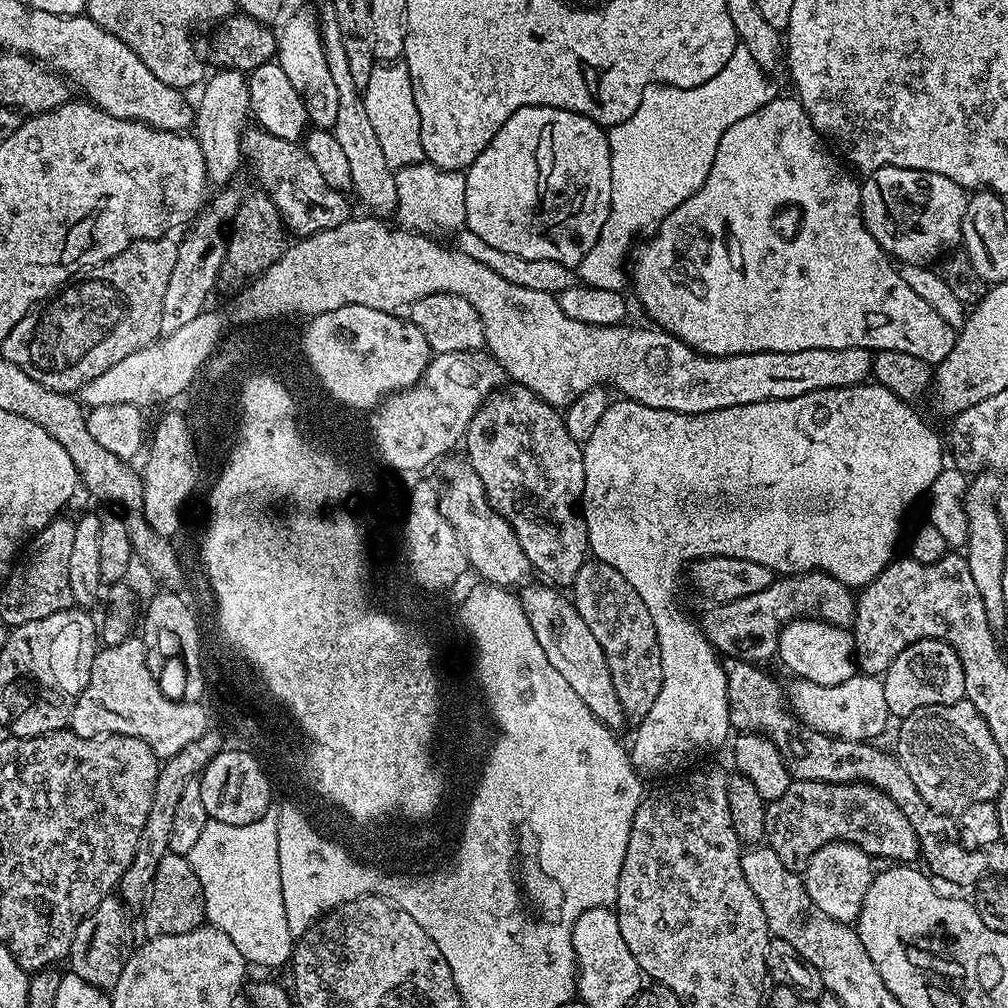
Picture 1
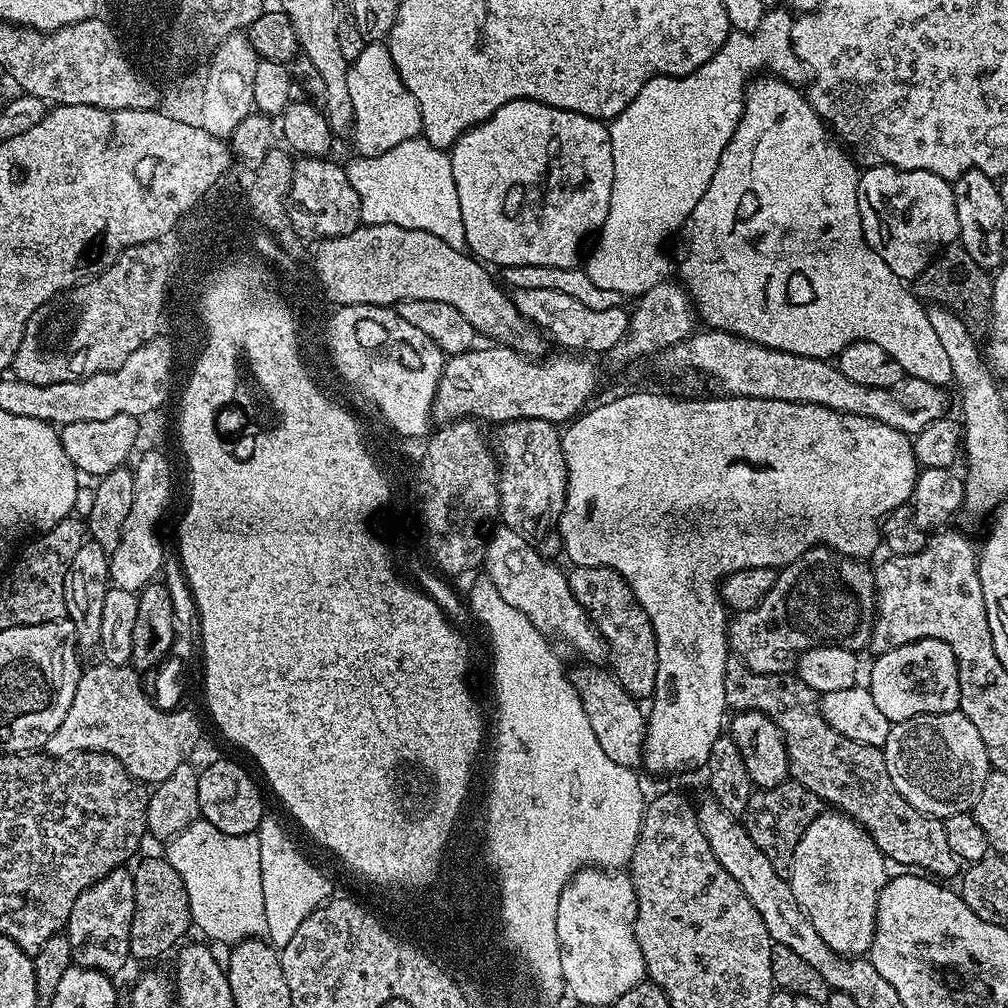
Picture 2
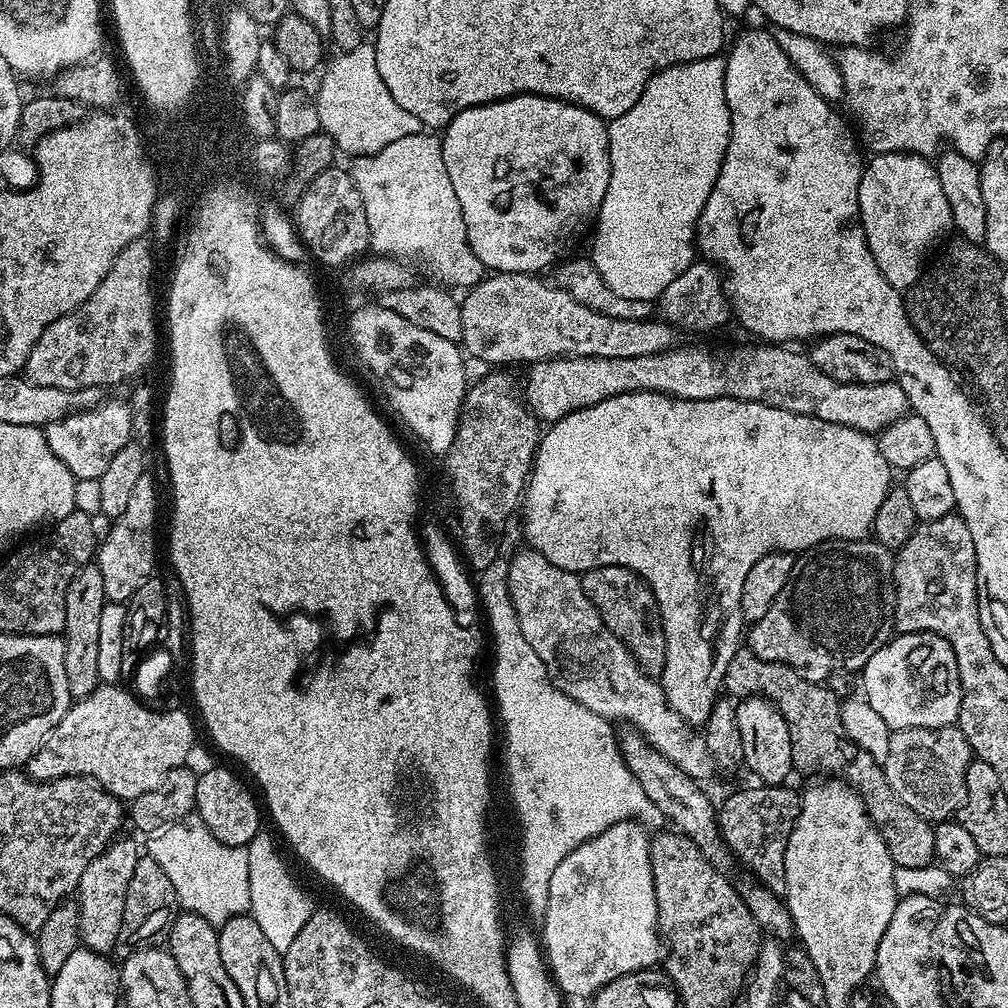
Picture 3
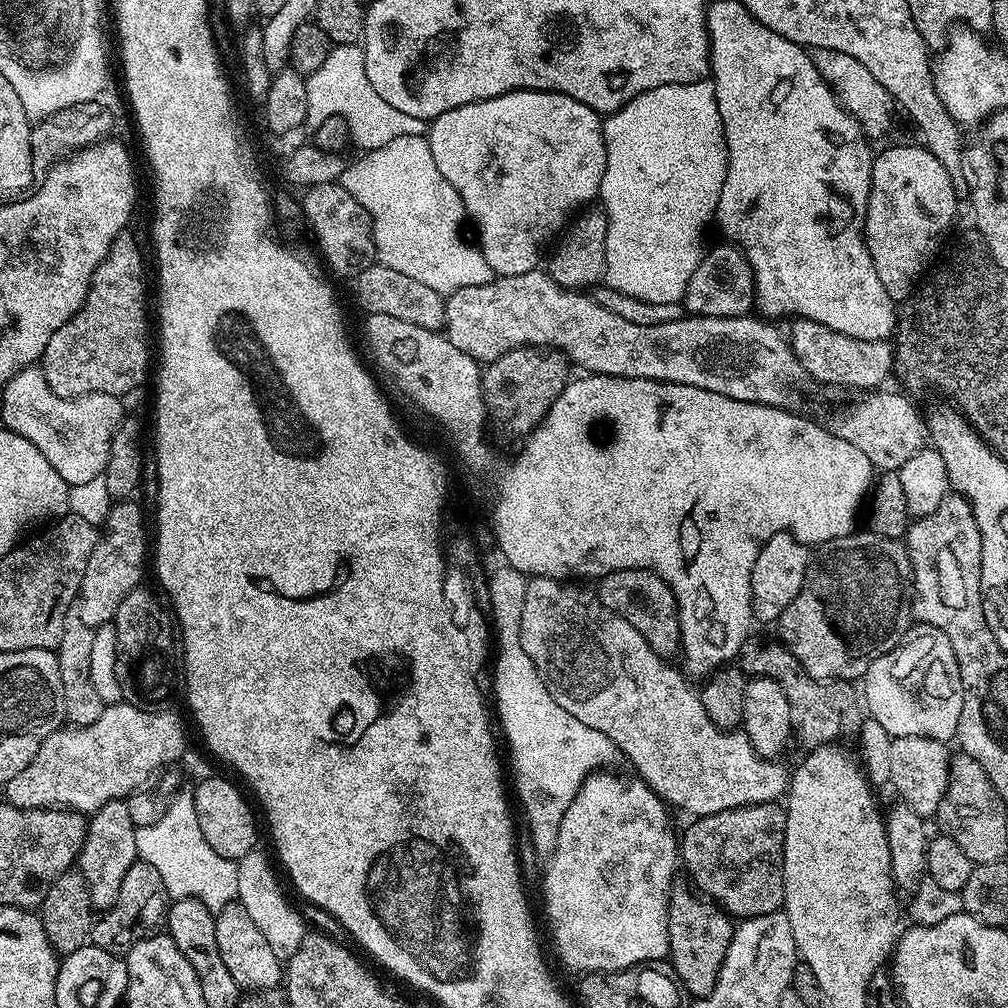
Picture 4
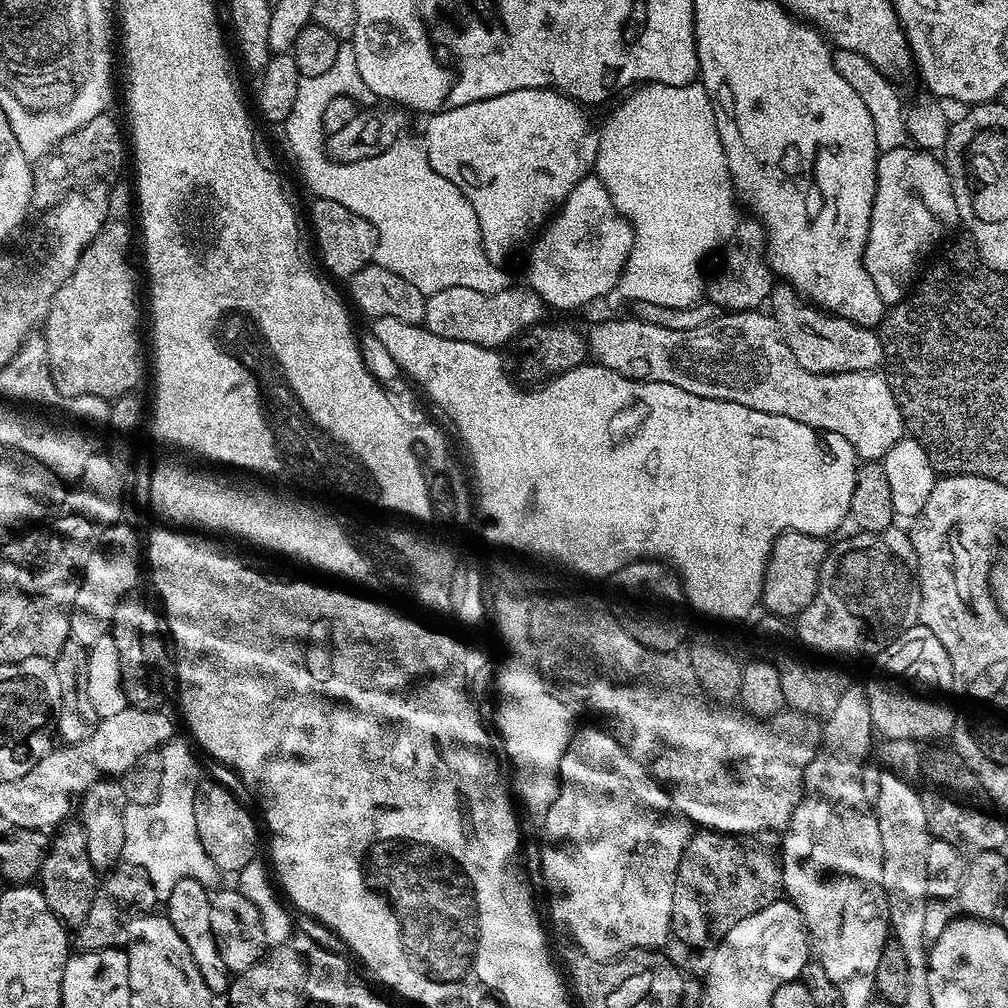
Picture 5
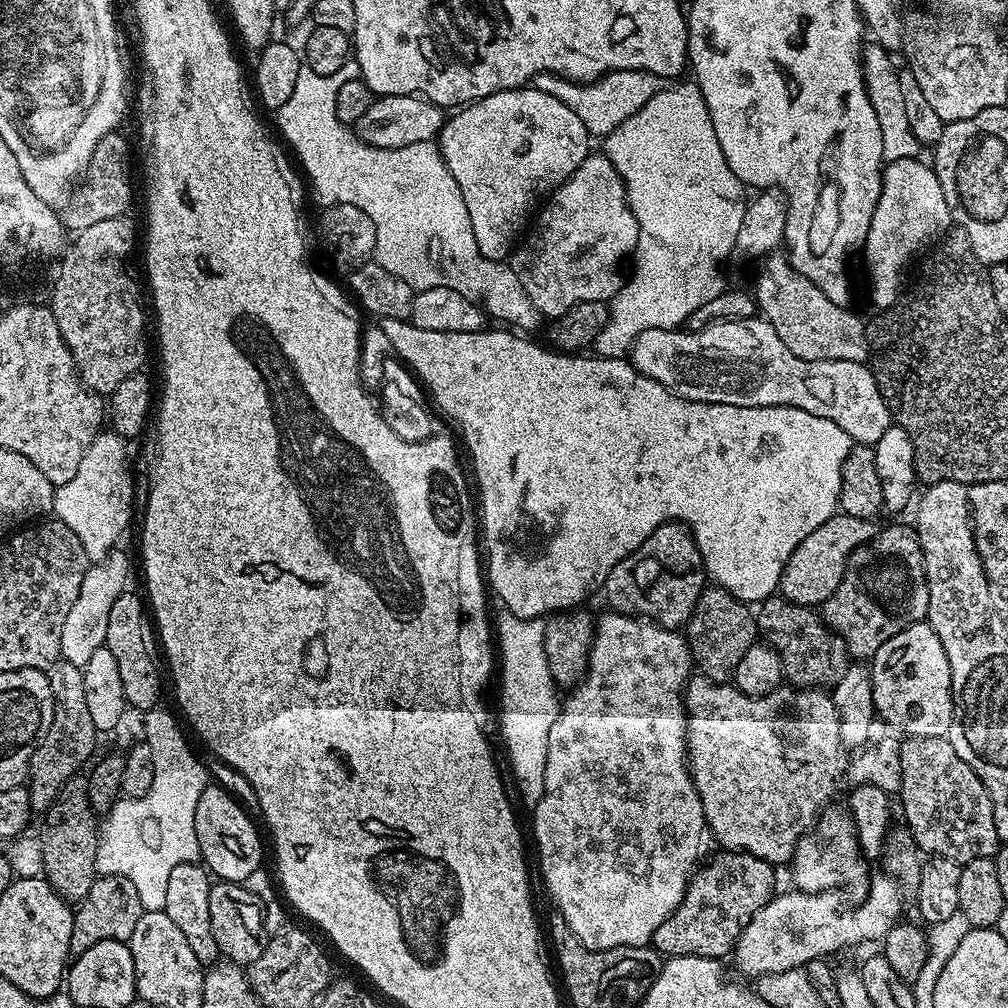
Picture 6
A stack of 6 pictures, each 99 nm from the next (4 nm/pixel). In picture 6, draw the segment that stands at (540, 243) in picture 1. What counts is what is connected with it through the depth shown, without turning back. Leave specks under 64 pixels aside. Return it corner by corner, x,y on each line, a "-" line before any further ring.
533,86
511,88
505,92
495,92
481,100
474,100
471,104
453,112
456,113
453,116
451,113
445,119
444,126
438,135
440,153
450,170
450,174
454,174
454,182
458,182
458,186
462,190
462,198
466,202
466,214
470,214
470,226
474,230
474,242
478,242
478,250
483,256
491,260
507,261
510,253
513,251
514,245
517,243
518,237
525,231
526,225
529,223
528,211
532,207
534,207
533,209
537,207
536,199
539,196
541,198
547,197
549,194
555,192
556,187
559,184
567,182
570,174
574,174
574,170
578,170
578,166
582,166
582,162
589,156
590,148
588,148
588,140
590,140
590,133
582,120
570,110
568,105
560,102
554,94
543,93
542,90
538,90

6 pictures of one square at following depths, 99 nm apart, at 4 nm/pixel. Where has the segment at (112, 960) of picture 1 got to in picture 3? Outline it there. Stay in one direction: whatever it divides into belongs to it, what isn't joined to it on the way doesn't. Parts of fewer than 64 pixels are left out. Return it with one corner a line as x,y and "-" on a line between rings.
113,839
108,847
102,850
82,870
82,878
78,882
74,899
80,908
80,943
91,952
108,954
115,949
118,930
122,930
122,909
126,906
126,890
130,886
130,878
134,874
134,866
138,866
141,853
136,852
136,844
132,840

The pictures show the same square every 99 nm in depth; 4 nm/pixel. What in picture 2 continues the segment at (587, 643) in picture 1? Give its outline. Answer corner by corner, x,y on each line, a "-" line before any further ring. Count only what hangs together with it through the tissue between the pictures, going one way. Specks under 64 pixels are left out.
600,666
584,667
588,668
571,669
570,679
580,695
586,718
590,718
590,730
594,730
606,758
618,762
618,766
635,769
644,754
645,709
640,709
637,697
631,696
605,669
604,673

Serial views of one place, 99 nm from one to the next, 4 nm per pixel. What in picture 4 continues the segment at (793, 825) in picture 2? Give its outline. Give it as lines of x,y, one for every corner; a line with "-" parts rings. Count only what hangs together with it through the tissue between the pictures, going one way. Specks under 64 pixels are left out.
776,802
747,804
734,810
722,810
718,814
695,817
691,821
692,825
685,830
684,836
682,832
678,840
678,856
682,861
682,868
692,875
691,883
705,897
711,898
733,918
761,916
781,911
784,906
782,849
787,817
787,811

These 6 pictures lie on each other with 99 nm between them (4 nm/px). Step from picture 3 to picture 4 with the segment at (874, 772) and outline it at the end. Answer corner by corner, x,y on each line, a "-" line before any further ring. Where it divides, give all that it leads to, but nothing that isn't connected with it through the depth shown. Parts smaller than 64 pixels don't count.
749,634
746,642
742,642
738,657
738,667
745,677
774,676
780,681
786,693
786,702
790,702
790,722
795,739
811,750
821,744
839,741
840,731
844,728
844,716
848,716
858,704
858,692
846,680
819,680
801,668
798,658
779,639
771,640
768,636

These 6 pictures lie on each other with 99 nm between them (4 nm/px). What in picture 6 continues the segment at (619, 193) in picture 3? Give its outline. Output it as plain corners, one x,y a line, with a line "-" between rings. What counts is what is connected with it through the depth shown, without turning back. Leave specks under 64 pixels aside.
694,82
680,84
677,88
661,87
660,91
654,94
652,98
636,114
630,115
621,125
617,126
613,132
603,137
602,148
603,155
610,158
614,170
624,179
626,194
628,195
628,205
638,222
638,242
634,253
636,265
632,268
632,277
625,279
616,295
612,297
608,304
608,321
606,326
602,326
602,334
598,334
594,348
599,355
620,358
631,349
632,343
642,334
644,330
654,330
655,328
674,328
679,329
687,325
690,314
698,310
711,299
718,297
726,289
724,283
724,263
728,256
733,255
735,238
738,237
738,230
741,229
743,212
746,207
746,186
730,170
730,162
726,162
726,154
722,154
722,146
718,146
718,134
714,134
714,122
710,122
710,110
700,93
700,87

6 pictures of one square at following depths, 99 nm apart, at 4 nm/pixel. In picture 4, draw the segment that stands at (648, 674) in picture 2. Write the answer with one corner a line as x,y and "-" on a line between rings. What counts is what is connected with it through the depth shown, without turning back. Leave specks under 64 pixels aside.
623,568
617,572
608,572
599,577
598,595
600,601
611,612
616,612
654,650
654,654
665,658
681,651
680,647
680,619
678,618
678,606
670,585
659,576
657,572
651,572
648,568

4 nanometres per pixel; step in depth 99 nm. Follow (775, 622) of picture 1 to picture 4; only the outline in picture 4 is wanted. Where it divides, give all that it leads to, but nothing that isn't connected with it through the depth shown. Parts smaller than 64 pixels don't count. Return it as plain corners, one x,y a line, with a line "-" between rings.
853,530
846,536
839,536
833,540
827,540
826,543
819,545
811,553
808,569
806,570
806,578
802,582
802,590
798,590
794,600
786,606
786,610
782,610
778,621
780,633
779,639
794,654
794,658
798,658
801,668
806,670
806,674
810,674
819,680
846,680
856,682
863,678
874,661
882,658
882,654
886,654
892,648
896,647
901,640
909,635
910,625
913,623
912,615
912,563
910,562
910,554
908,553
908,545
903,539
895,540
894,538
886,538
879,536
867,530

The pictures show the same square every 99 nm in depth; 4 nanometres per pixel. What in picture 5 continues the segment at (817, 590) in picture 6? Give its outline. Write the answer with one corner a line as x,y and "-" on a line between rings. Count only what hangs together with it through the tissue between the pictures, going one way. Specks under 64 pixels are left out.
784,532
773,542
760,595
763,607
768,607
765,609
771,615
795,618
802,610
806,610
806,606
810,606
820,585
820,567
829,547
825,537
801,532

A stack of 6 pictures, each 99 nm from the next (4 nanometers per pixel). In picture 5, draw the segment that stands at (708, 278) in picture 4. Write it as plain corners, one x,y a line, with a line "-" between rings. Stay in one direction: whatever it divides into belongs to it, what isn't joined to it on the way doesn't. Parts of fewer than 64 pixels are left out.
748,216
747,219
739,219
732,245
725,247
721,251
720,260
709,269
709,276
705,279
705,295
707,299
715,304
718,309
726,312
755,311
763,307
771,297
770,283
768,276
771,275
771,268
767,261
767,232
761,226
760,221
755,217

